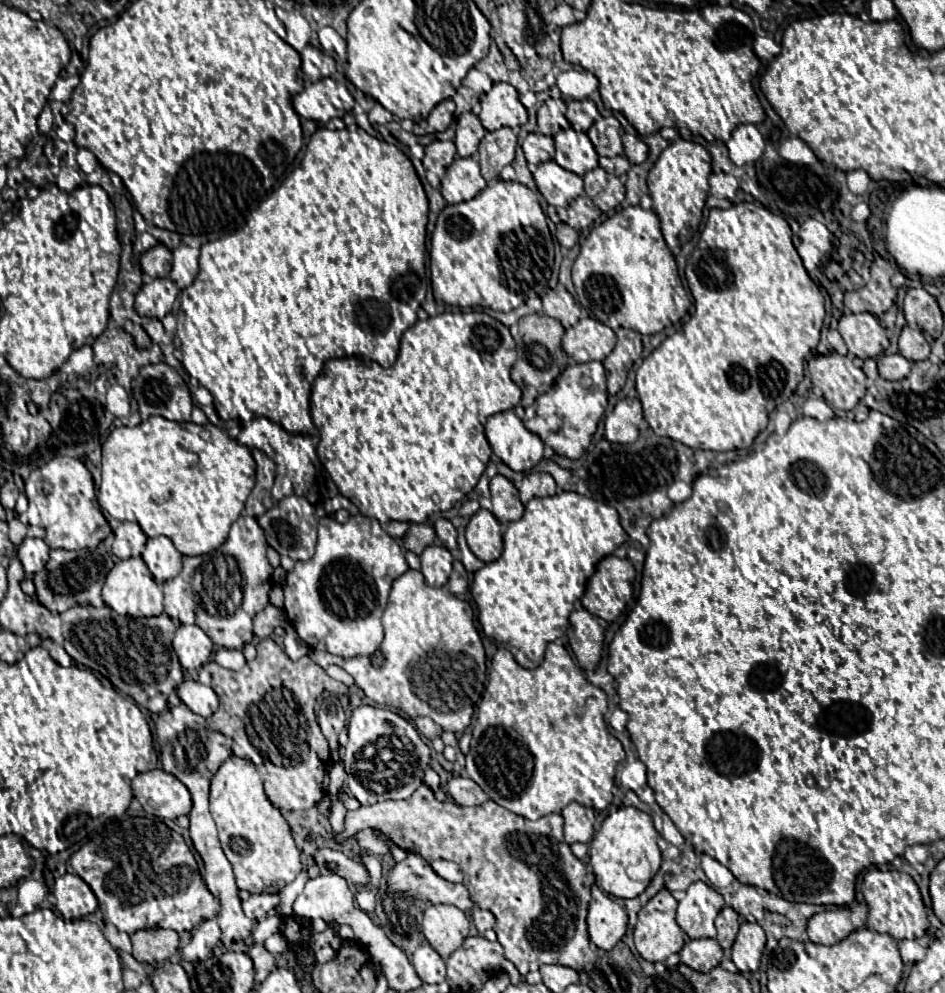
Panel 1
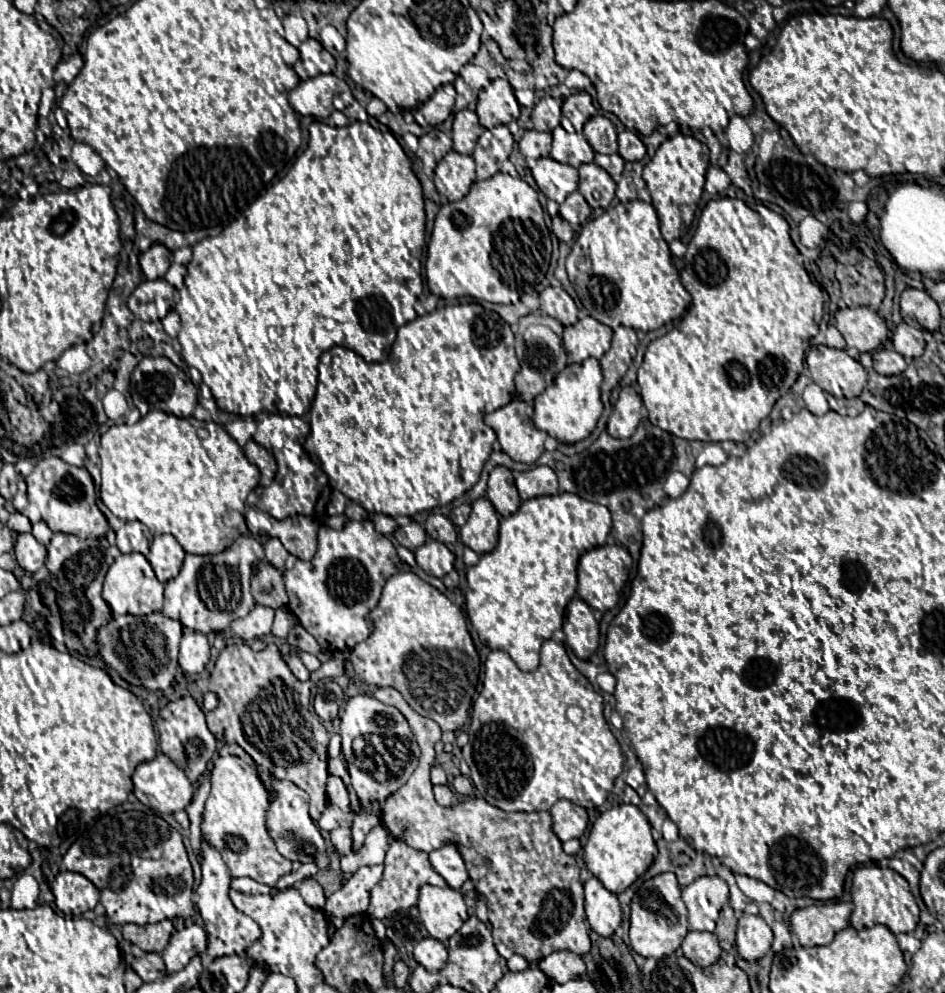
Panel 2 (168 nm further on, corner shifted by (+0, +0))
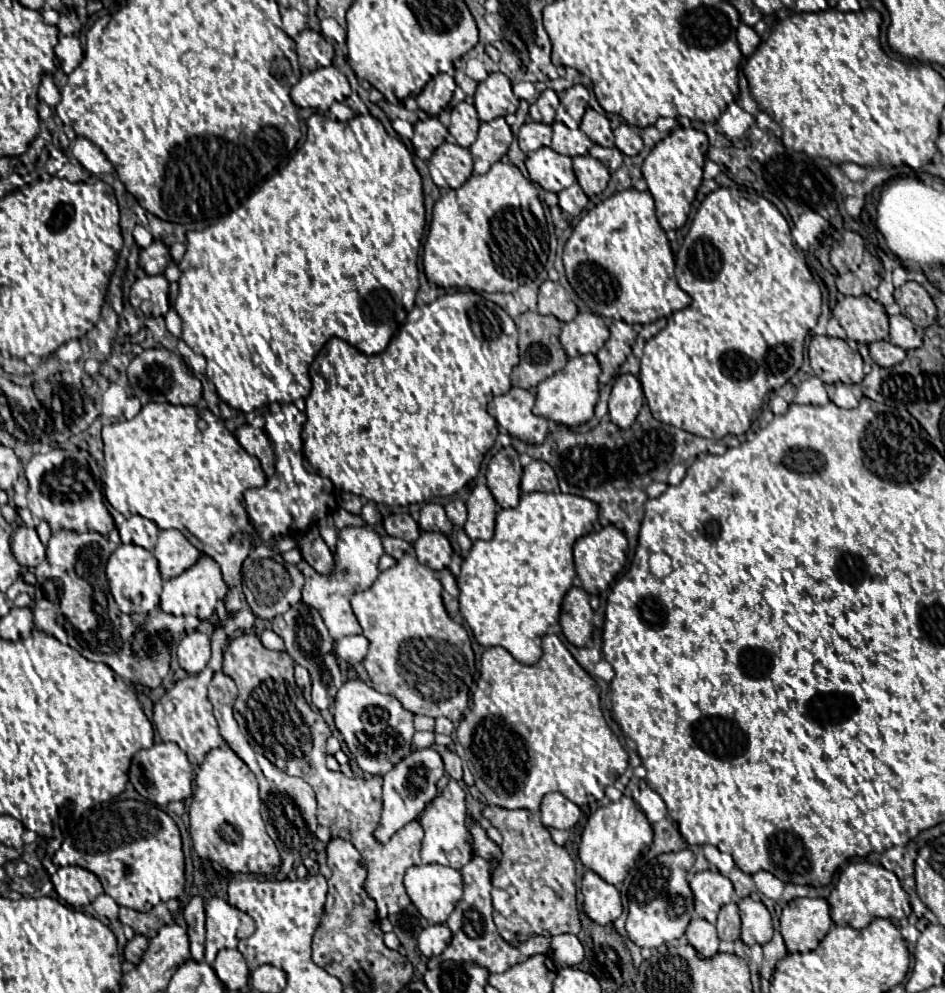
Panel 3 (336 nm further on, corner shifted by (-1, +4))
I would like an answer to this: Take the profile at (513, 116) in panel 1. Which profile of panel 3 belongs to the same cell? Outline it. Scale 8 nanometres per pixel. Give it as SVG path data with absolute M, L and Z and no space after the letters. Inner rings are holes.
M490 73L488 79L478 83L474 93L474 107L480 121L492 121L518 109L518 99L512 93L510 81L504 73Z

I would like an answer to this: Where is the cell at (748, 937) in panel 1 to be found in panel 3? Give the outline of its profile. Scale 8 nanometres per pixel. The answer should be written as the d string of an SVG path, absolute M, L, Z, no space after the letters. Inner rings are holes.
M744 897L738 901L740 917L742 917L742 941L746 945L768 943L772 939L772 919L762 901L752 897Z

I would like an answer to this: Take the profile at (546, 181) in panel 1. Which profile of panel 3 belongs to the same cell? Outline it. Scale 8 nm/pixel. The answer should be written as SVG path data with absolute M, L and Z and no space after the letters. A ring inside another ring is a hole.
M540 147L538 151L530 153L526 159L526 169L534 183L552 193L560 193L576 181L572 159L552 151L550 147Z

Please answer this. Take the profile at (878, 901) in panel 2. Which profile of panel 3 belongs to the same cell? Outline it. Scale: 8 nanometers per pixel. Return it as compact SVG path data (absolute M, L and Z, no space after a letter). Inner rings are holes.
M852 861L840 871L838 883L828 895L828 903L832 921L836 925L850 925L854 929L864 929L874 917L894 917L900 921L912 913L908 895L902 889L898 877L882 865L868 861Z

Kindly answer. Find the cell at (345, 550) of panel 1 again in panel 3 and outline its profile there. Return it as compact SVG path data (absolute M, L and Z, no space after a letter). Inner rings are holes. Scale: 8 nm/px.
M344 527L338 533L338 545L336 545L336 555L334 555L334 571L330 575L320 575L316 573L306 561L300 561L298 567L306 577L304 589L302 589L302 601L308 603L310 607L318 609L330 635L334 639L342 639L348 635L358 635L362 633L360 623L356 621L352 607L350 607L350 599L354 593L368 589L374 579L378 577L378 559L384 555L382 549L382 541L378 537L378 533L374 529L366 527Z

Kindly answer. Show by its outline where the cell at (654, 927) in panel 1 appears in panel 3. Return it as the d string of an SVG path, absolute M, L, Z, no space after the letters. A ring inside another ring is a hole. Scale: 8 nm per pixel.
M690 849L676 853L662 853L644 863L628 887L628 937L638 947L660 947L680 939L694 915L692 891L686 881L688 867L694 865L694 853Z

